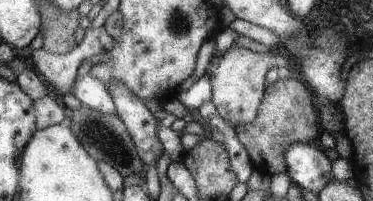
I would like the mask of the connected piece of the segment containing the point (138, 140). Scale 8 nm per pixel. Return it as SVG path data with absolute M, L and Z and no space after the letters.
M111 81L106 84L106 89L113 101L116 115L131 135L139 160L147 168L163 152L161 143L155 136L156 120L142 100L122 82Z

